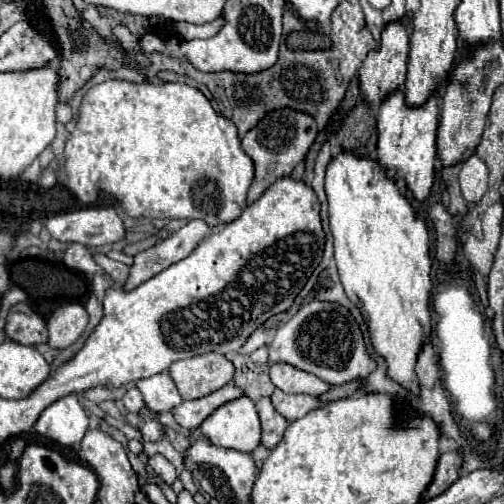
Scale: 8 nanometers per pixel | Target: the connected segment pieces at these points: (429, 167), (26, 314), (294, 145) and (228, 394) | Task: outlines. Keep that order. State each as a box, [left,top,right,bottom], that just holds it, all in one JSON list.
[[377,90,437,202],[5,302,47,346],[241,108,317,206],[173,384,243,430]]

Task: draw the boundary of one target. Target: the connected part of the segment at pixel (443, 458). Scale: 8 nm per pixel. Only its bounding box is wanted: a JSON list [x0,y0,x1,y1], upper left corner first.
[419,450,463,502]

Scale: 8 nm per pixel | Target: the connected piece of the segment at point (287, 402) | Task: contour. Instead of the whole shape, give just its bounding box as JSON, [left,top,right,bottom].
[271,388,323,422]

